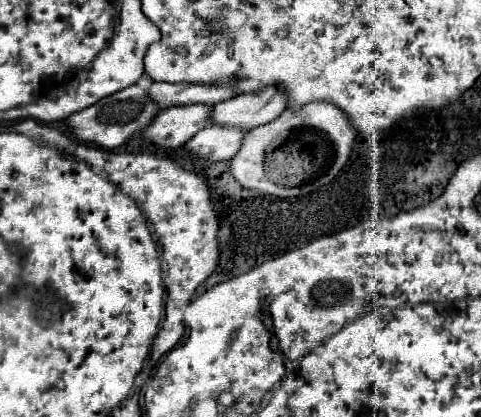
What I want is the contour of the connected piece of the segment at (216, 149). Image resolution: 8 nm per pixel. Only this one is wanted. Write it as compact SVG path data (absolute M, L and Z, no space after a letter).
M211 125L201 129L193 139L185 143L185 149L201 159L207 159L211 163L215 161L227 161L231 159L237 149L241 147L241 137L247 131L235 129L235 127L221 127Z

